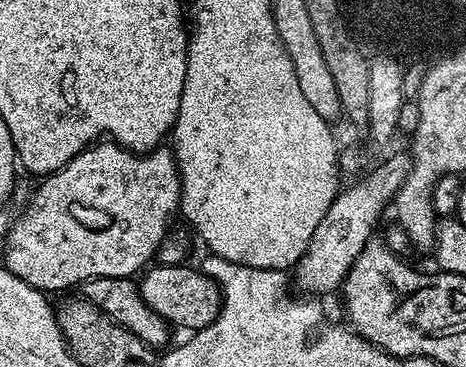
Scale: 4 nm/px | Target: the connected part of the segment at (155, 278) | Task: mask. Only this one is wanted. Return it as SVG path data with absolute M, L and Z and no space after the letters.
M153 264L140 275L141 298L153 312L159 312L170 327L182 326L185 332L207 328L221 311L221 290L196 265L163 266Z

